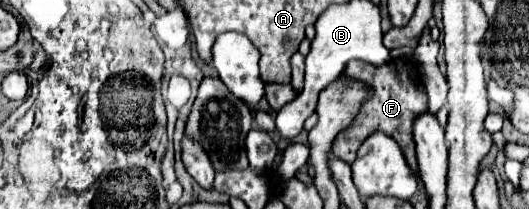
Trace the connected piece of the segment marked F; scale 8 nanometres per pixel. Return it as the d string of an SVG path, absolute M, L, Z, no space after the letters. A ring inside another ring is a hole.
M405 57L405 59L393 59L381 67L373 67L365 61L349 61L345 71L343 71L345 77L349 79L355 79L355 81L361 81L365 83L367 87L371 87L371 95L363 101L361 105L361 111L357 113L353 125L349 125L347 129L343 129L335 141L333 141L333 147L331 151L339 157L339 159L345 159L347 163L353 163L353 159L357 157L357 149L361 147L361 143L375 131L383 131L385 135L393 137L397 141L397 145L401 147L409 167L415 171L417 179L419 179L419 169L417 169L417 159L415 159L415 143L413 143L413 133L411 133L411 127L413 127L413 119L428 111L428 100L419 99L419 93L425 93L421 87L415 87L411 83L411 79L417 75L417 63L411 59L411 57Z

